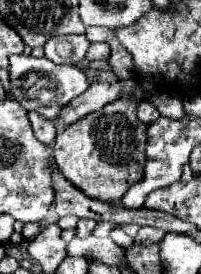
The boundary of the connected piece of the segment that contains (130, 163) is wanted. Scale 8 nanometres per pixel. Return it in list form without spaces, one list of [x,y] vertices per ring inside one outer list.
[[[118,99],[60,131],[52,143],[54,161],[60,173],[86,191],[86,195],[102,201],[120,201],[126,187],[142,175],[142,163],[146,161],[146,127],[148,125],[138,123],[136,103]]]

